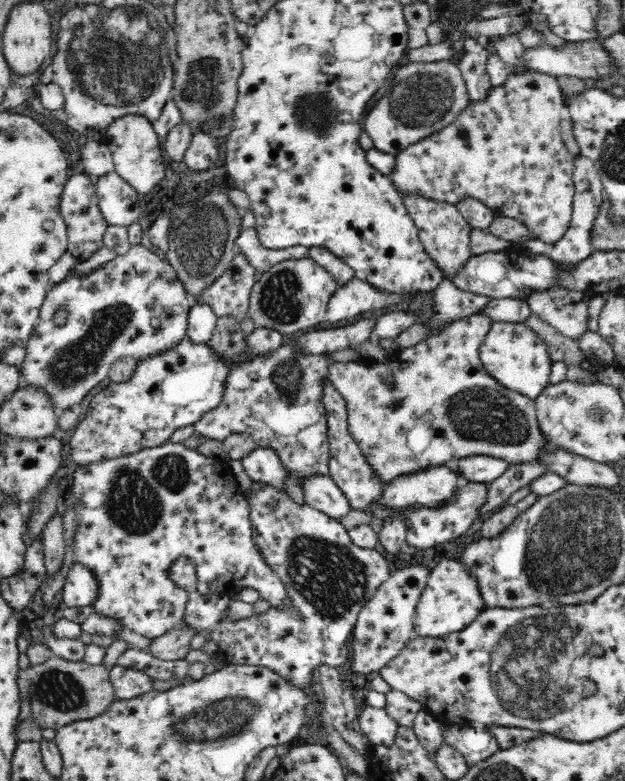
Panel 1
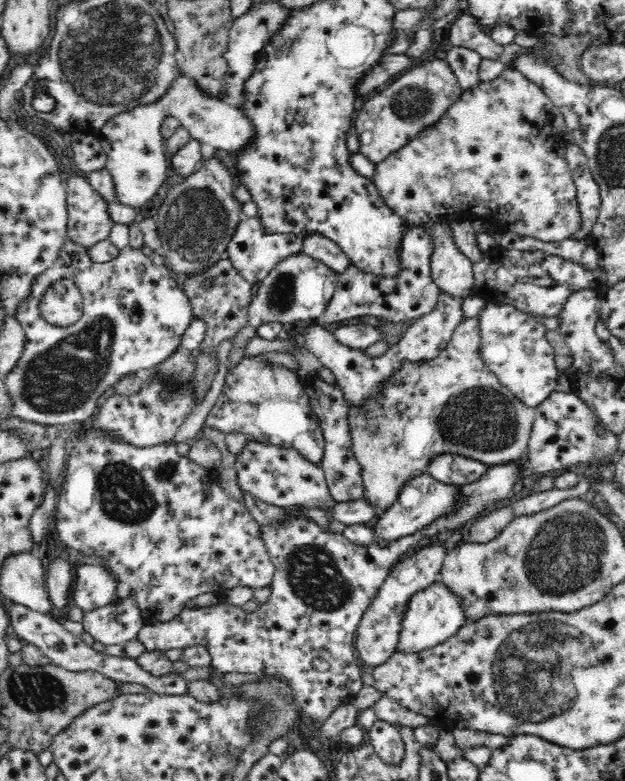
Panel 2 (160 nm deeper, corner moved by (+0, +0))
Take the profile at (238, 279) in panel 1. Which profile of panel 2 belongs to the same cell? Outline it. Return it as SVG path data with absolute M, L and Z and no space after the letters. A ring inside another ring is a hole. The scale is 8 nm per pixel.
M230 259L218 260L216 264L208 266L204 270L198 270L194 274L180 275L171 269L170 274L172 274L176 283L182 287L184 295L190 299L196 319L204 321L204 325L206 325L204 340L200 342L196 353L204 353L204 355L215 353L218 344L222 340L235 336L241 328L248 325L248 311L253 299L250 293L252 285L247 280L244 280L242 275L232 267ZM208 278L213 280L213 285L206 289L202 282L208 280Z

